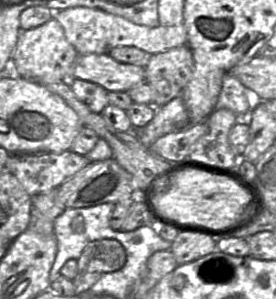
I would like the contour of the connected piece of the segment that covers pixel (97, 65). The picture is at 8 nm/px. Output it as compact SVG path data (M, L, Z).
M85 54L76 59L71 74L74 78L95 83L107 92L128 92L145 82L145 69L116 61L109 54Z

